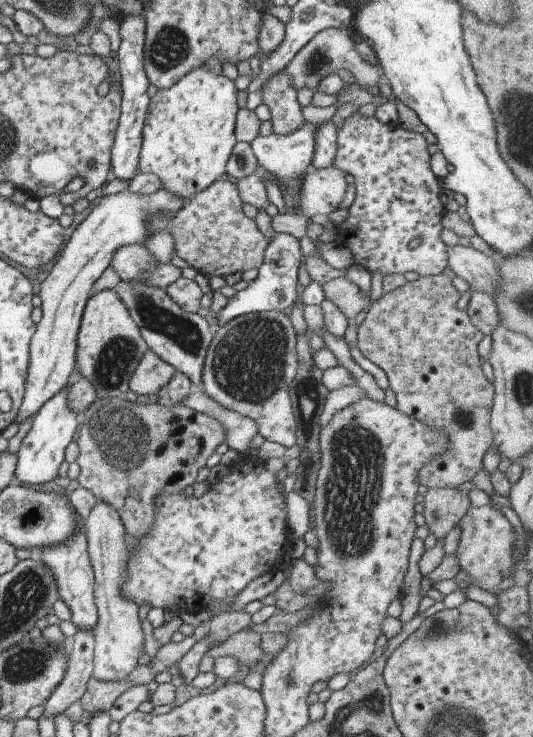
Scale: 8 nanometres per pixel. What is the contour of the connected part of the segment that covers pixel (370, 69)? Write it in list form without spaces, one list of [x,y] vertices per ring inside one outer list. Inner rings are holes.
[[[323,30],[319,34],[315,34],[305,46],[301,47],[301,50],[291,58],[285,67],[285,74],[289,76],[289,82],[293,86],[294,90],[311,90],[315,93],[317,90],[317,82],[323,78],[323,76],[333,75],[335,70],[339,68],[346,68],[351,72],[353,80],[363,87],[376,86],[381,80],[380,68],[377,65],[371,65],[362,57],[359,57],[357,50],[355,50],[355,42],[351,40],[349,32],[347,30]]]

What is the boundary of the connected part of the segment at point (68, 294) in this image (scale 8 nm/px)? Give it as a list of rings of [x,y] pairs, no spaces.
[[[159,187],[157,192],[143,196],[127,189],[115,194],[101,193],[99,204],[75,226],[69,239],[65,241],[59,258],[51,266],[49,274],[40,283],[37,293],[41,300],[41,318],[35,324],[35,332],[29,343],[29,362],[26,368],[24,393],[14,420],[19,423],[36,416],[36,412],[49,398],[53,398],[70,383],[75,373],[75,338],[79,328],[81,312],[91,295],[91,288],[101,272],[109,267],[111,256],[119,246],[139,245],[145,242],[151,232],[147,228],[151,216],[173,214],[183,206],[183,198]]]

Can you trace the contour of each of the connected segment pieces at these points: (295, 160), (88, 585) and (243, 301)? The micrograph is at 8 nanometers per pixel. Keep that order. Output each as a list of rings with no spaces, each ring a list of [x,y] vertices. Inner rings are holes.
[[[303,120],[303,124],[301,124],[295,132],[291,130],[289,134],[285,135],[271,133],[265,137],[256,136],[248,143],[255,155],[255,160],[259,169],[267,171],[269,174],[273,174],[273,176],[277,176],[277,180],[281,182],[279,192],[283,203],[285,204],[285,210],[287,210],[285,215],[297,214],[297,216],[301,216],[301,214],[295,210],[297,200],[299,200],[299,198],[297,198],[297,190],[299,190],[299,180],[301,180],[301,176],[305,174],[305,171],[307,171],[311,165],[313,150],[315,150],[314,134],[318,128],[319,124],[312,124]],[[294,176],[296,176],[296,179],[294,179]]]
[[[77,516],[77,530],[75,534],[65,540],[63,544],[51,544],[45,548],[39,548],[38,559],[49,568],[57,584],[57,592],[61,599],[71,612],[71,622],[79,630],[91,630],[95,628],[97,622],[97,613],[95,612],[95,602],[93,602],[93,571],[91,564],[87,560],[85,552],[86,542],[83,528],[83,521]]]
[[[277,233],[267,240],[267,246],[263,250],[263,262],[257,268],[256,277],[249,282],[247,288],[235,292],[233,298],[227,298],[227,302],[216,315],[213,315],[212,328],[223,326],[232,318],[270,310],[282,312],[297,302],[300,287],[297,284],[297,272],[299,263],[303,257],[298,240],[287,233]]]

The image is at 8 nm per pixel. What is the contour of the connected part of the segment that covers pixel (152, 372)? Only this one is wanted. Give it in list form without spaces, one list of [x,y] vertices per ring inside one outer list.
[[[145,350],[128,382],[128,389],[141,397],[155,394],[171,380],[176,370],[152,350]]]

